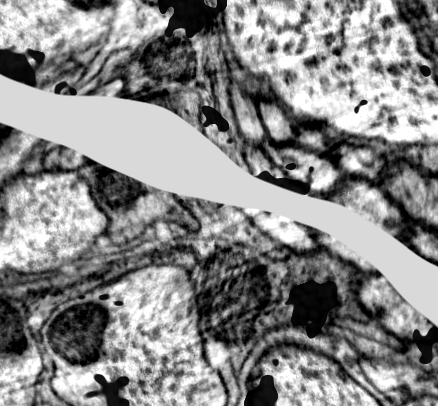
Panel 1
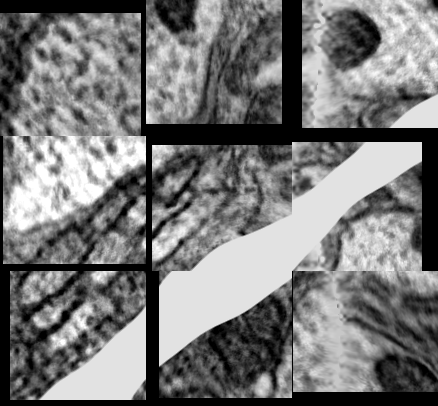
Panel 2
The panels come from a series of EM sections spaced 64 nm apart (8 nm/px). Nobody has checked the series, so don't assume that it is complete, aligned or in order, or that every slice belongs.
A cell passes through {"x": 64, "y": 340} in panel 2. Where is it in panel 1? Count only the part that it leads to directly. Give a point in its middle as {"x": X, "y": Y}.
{"x": 382, "y": 297}

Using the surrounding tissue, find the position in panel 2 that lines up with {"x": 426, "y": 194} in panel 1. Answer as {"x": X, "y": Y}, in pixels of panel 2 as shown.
{"x": 45, "y": 281}

